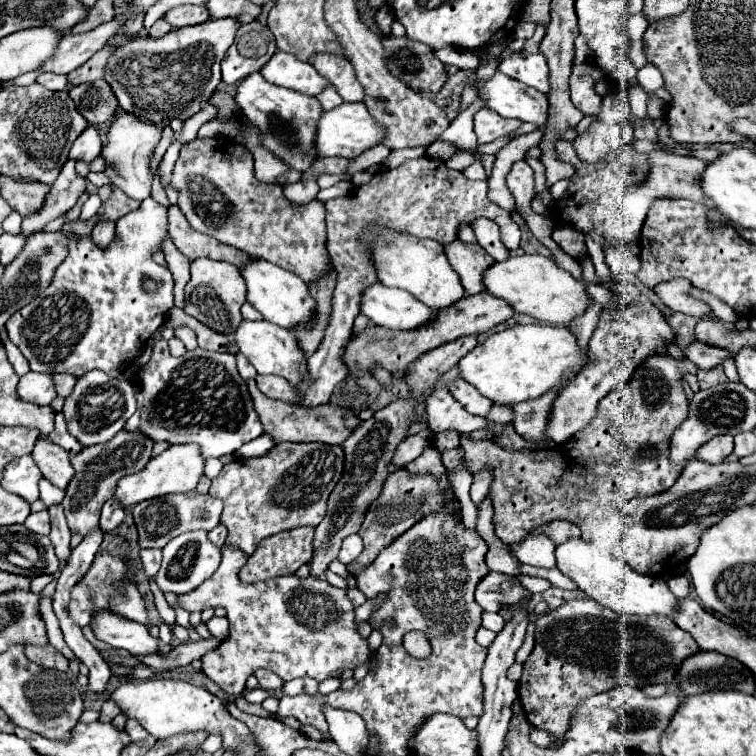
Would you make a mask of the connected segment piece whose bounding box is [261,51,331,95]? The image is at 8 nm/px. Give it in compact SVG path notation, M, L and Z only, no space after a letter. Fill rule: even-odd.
M277 51L269 59L269 63L261 69L261 75L273 85L301 91L305 95L319 95L323 89L331 87L331 83L319 75L313 65L283 51Z

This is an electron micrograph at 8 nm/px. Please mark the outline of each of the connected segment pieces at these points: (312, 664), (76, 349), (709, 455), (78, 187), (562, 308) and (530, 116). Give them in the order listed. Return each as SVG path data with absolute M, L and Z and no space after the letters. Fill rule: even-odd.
M223 545L223 561L219 569L201 583L201 587L177 597L179 605L189 613L207 607L227 609L231 625L227 643L221 643L217 651L201 657L203 673L225 693L241 695L245 679L259 667L271 669L283 681L297 677L323 681L335 671L355 669L369 661L371 653L367 641L361 639L355 629L355 607L343 589L335 589L327 581L321 583L315 577L299 579L295 575L243 585L237 573L245 561L245 553L231 545Z
M145 199L137 211L127 213L117 221L117 233L109 249L99 249L91 237L69 243L69 255L55 271L53 283L43 295L35 297L27 307L19 309L5 325L9 339L29 361L31 371L39 373L69 373L73 377L85 375L85 371L101 369L109 377L119 377L137 357L137 351L149 341L149 337L165 323L165 313L173 307L173 275L167 267L153 261L153 253L161 249L161 241L167 235L167 209L155 199ZM145 277L151 277L159 287L147 291L143 287Z
M717 435L697 451L697 459L717 465L717 463L723 463L723 459L731 453L733 453L733 437Z
M69 159L59 179L53 183L53 191L47 193L43 207L37 213L23 219L21 235L31 235L35 231L41 231L49 221L67 213L83 193L87 193L87 179L81 179L75 173L75 161Z
M543 255L509 257L503 263L495 263L485 271L483 281L485 289L491 295L509 301L509 305L517 313L525 313L533 319L549 321L563 327L567 327L573 319L583 315L591 303L591 295L587 293L585 283L575 279L569 271L561 269L551 257Z
M501 71L493 79L481 83L477 75L469 77L467 83L475 83L481 97L485 97L485 107L497 111L501 117L513 117L523 123L533 123L541 129L549 117L549 99L537 89L509 79Z

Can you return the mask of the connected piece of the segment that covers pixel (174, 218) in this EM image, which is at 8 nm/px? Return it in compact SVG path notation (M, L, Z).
M169 207L169 235L175 241L177 249L189 259L195 261L197 257L209 257L215 261L227 261L237 267L245 263L243 255L237 255L235 247L229 247L211 235L195 231L179 207Z

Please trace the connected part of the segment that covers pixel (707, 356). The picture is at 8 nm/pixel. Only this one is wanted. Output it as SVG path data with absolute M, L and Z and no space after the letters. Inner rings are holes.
M701 341L691 343L691 345L685 349L685 355L687 355L689 361L693 361L699 369L705 369L705 371L723 365L725 359L733 359L733 357L735 357L735 355L729 353L727 349L719 349L719 347L701 343Z

